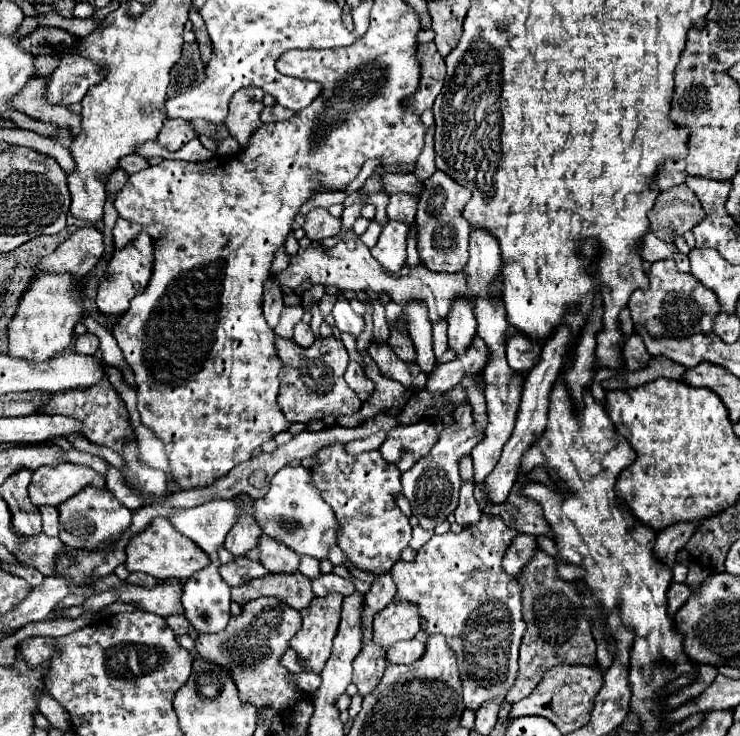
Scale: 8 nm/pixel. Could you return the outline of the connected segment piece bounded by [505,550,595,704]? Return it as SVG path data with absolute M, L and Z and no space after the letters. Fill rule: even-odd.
M537 550L535 558L519 574L519 582L523 586L521 600L527 632L521 642L517 680L505 696L509 704L515 704L525 696L529 696L543 678L543 674L561 662L569 664L595 662L595 640L591 634L591 626L583 616L581 594L571 582L565 582L561 576L557 576L557 562L549 554L543 554L543 550ZM549 572L553 572L553 576Z

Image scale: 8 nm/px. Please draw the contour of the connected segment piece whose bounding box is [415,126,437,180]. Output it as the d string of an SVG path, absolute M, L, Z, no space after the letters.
M433 126L427 130L427 138L425 138L425 148L423 154L419 156L419 166L415 170L415 176L419 176L421 180L427 180L431 174L435 174L435 152L433 152Z

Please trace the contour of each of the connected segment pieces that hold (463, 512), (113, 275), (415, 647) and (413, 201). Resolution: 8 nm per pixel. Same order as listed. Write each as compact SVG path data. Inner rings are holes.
M462 482L460 488L459 504L454 511L455 520L461 526L469 526L478 522L482 511L474 498L474 484L471 482Z
M139 234L139 238L131 246L125 246L123 250L115 250L113 260L107 266L107 274L97 290L99 312L107 318L123 314L129 306L129 300L147 288L151 272L153 272L153 240L149 234Z
M417 638L401 640L401 642L395 642L393 646L389 646L387 660L391 664L411 664L423 656L423 650L425 650L425 644L419 642Z
M393 194L387 206L387 216L391 220L401 220L405 224L413 224L417 212L417 198L411 194Z

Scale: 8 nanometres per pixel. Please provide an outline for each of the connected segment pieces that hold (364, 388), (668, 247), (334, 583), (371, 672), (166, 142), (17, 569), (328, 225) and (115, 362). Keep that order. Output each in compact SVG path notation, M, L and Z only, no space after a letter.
M349 362L349 368L345 372L345 380L355 390L355 394L359 396L361 402L365 402L371 396L373 388L375 388L375 384L365 376L365 372L363 372L363 368L361 368L359 362Z
M647 232L643 236L643 240L641 240L641 258L647 260L647 262L657 262L657 260L671 258L671 260L675 260L679 264L679 268L683 272L691 272L687 256L683 252L679 252L673 242L659 240L653 232Z
M323 574L311 582L313 582L313 594L319 598L323 598L331 592L337 592L341 596L351 596L355 592L351 580L345 580L345 578L335 576L335 574Z
M373 640L365 642L359 656L353 660L353 668L353 684L359 688L361 694L369 694L371 690L375 690L377 682L383 676L383 670L387 668L383 648Z
M165 120L157 140L167 150L175 152L195 136L197 136L197 132L193 130L193 126L187 120Z
M1 560L1 568L3 568L3 570L7 570L7 572L13 572L13 574L17 574L17 576L23 576L31 586L37 586L37 582L41 582L41 580L43 580L43 574L41 574L41 572L37 572L37 570L35 570L35 568L31 568L31 566L11 564L11 562Z
M313 208L307 214L303 230L305 230L305 234L307 234L309 240L321 242L323 238L337 236L341 232L341 220L333 218L325 208Z
M83 316L83 324L87 326L87 330L89 330L91 334L95 334L95 336L99 338L101 350L103 350L103 360L105 360L107 364L111 364L111 366L119 369L123 374L125 382L135 389L136 383L133 372L128 364L125 364L123 352L119 350L117 342L113 340L113 334L111 334L107 328L103 328L99 322L95 322L93 318L89 318L89 316Z

